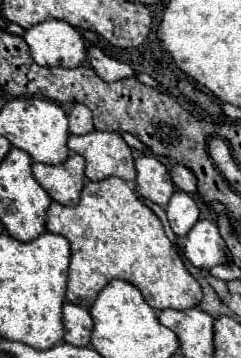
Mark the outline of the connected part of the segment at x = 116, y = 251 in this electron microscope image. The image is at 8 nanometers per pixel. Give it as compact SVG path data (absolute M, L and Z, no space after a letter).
M107 177L97 183L85 183L81 201L71 211L59 203L51 203L47 213L47 229L67 237L71 243L71 265L67 283L67 301L89 307L99 291L111 279L133 283L153 309L191 309L203 299L201 285L185 269L177 249L163 233L159 217L141 203L127 181Z

